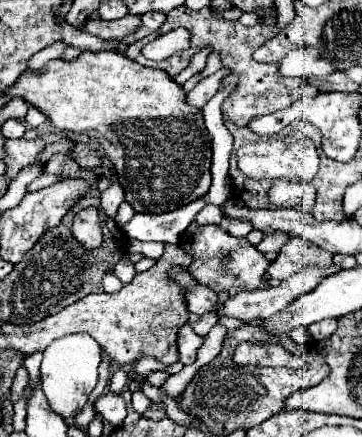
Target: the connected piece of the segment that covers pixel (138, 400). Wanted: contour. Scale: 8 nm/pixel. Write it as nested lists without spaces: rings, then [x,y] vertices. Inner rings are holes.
[[[142,392],[132,393],[132,406],[141,415],[150,406],[151,401]]]

